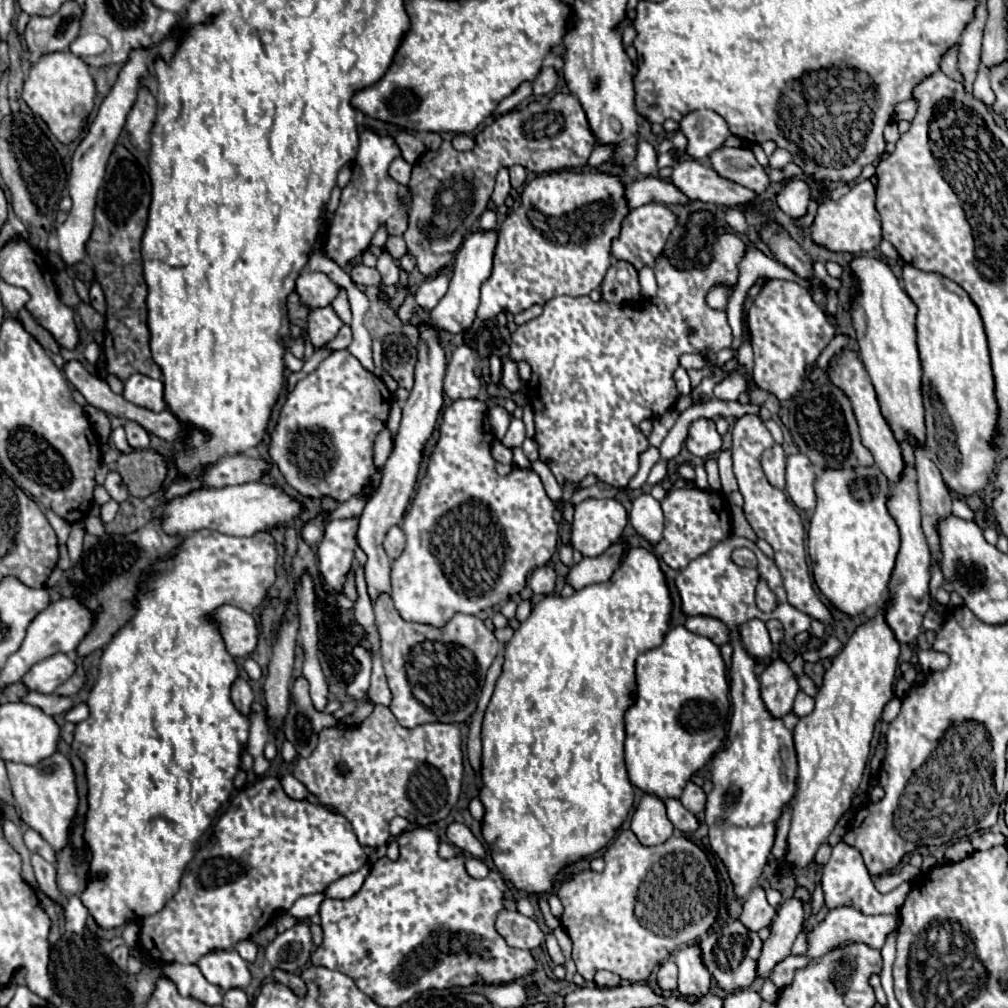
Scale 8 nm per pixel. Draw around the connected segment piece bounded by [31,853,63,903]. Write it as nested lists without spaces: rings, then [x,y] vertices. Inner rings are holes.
[[[33,853],[31,855],[31,865],[33,865],[33,871],[35,871],[35,879],[39,883],[39,887],[43,889],[45,895],[49,895],[53,901],[61,903],[61,893],[57,889],[57,881],[55,881],[55,865],[47,863],[41,855]]]

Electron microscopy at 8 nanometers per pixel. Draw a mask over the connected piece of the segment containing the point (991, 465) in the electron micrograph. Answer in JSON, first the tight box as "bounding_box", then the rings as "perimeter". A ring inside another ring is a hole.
{"bounding_box":[903,265,997,495],"perimeter":[[[913,265],[903,267],[903,287],[917,305],[917,347],[923,367],[923,403],[927,427],[927,451],[939,467],[945,483],[959,495],[971,495],[983,489],[989,473],[995,469],[997,447],[991,447],[991,437],[997,427],[997,401],[993,395],[993,373],[987,349],[987,336],[977,305],[967,291],[941,273],[925,273]]]}

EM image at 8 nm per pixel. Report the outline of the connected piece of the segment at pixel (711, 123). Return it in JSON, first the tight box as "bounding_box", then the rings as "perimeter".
{"bounding_box":[679,109,731,159],"perimeter":[[[709,109],[691,111],[687,117],[681,119],[679,125],[685,137],[689,139],[687,155],[691,155],[693,159],[709,157],[731,135],[723,117]]]}

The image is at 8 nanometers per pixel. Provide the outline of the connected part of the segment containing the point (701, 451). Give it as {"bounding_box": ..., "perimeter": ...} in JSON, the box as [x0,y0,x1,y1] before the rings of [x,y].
{"bounding_box":[685,417,723,461],"perimeter":[[[699,417],[691,423],[685,445],[687,445],[689,453],[693,453],[695,457],[701,457],[701,459],[707,461],[707,457],[721,451],[723,437],[717,433],[717,427],[715,427],[713,419]]]}

